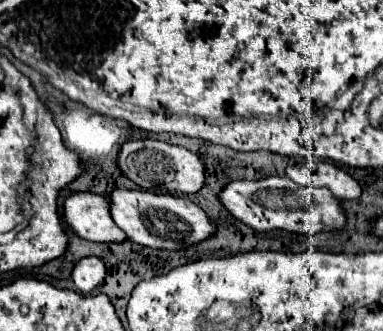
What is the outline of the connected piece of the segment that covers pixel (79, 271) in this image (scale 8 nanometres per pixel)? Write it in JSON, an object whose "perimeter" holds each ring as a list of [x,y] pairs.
{"perimeter":[[[86,256],[74,264],[72,280],[80,292],[88,294],[90,290],[94,290],[104,280],[104,274],[106,274],[104,262],[96,256]]]}

